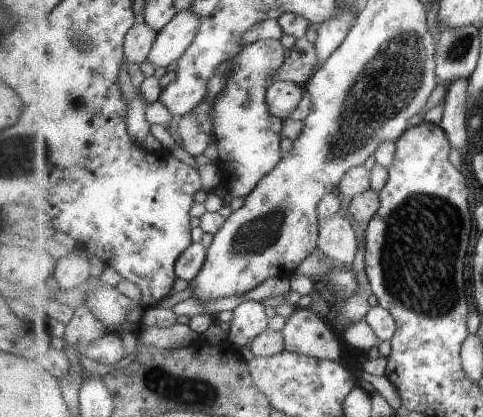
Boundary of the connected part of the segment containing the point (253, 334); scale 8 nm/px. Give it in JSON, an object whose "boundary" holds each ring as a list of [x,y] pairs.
{"boundary":[[[245,300],[232,313],[228,337],[236,346],[250,345],[269,327],[270,316],[265,312],[263,301]]]}

